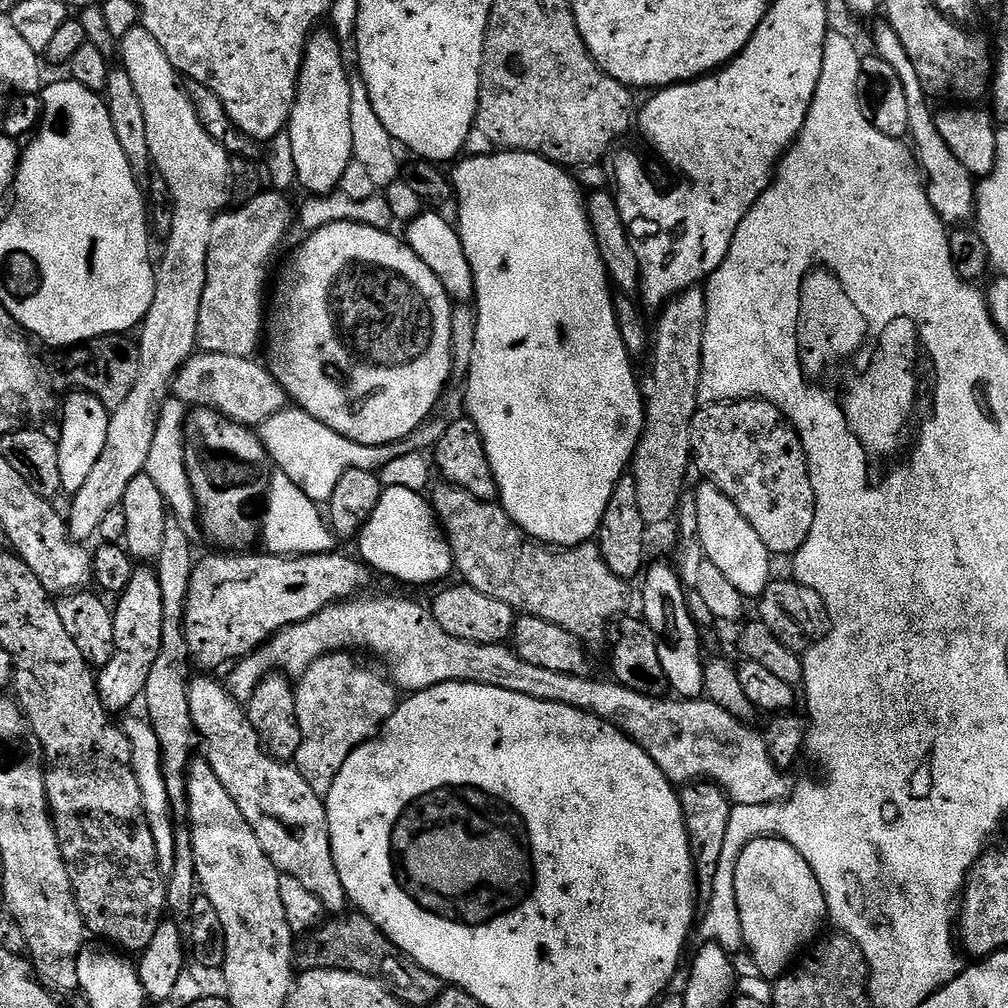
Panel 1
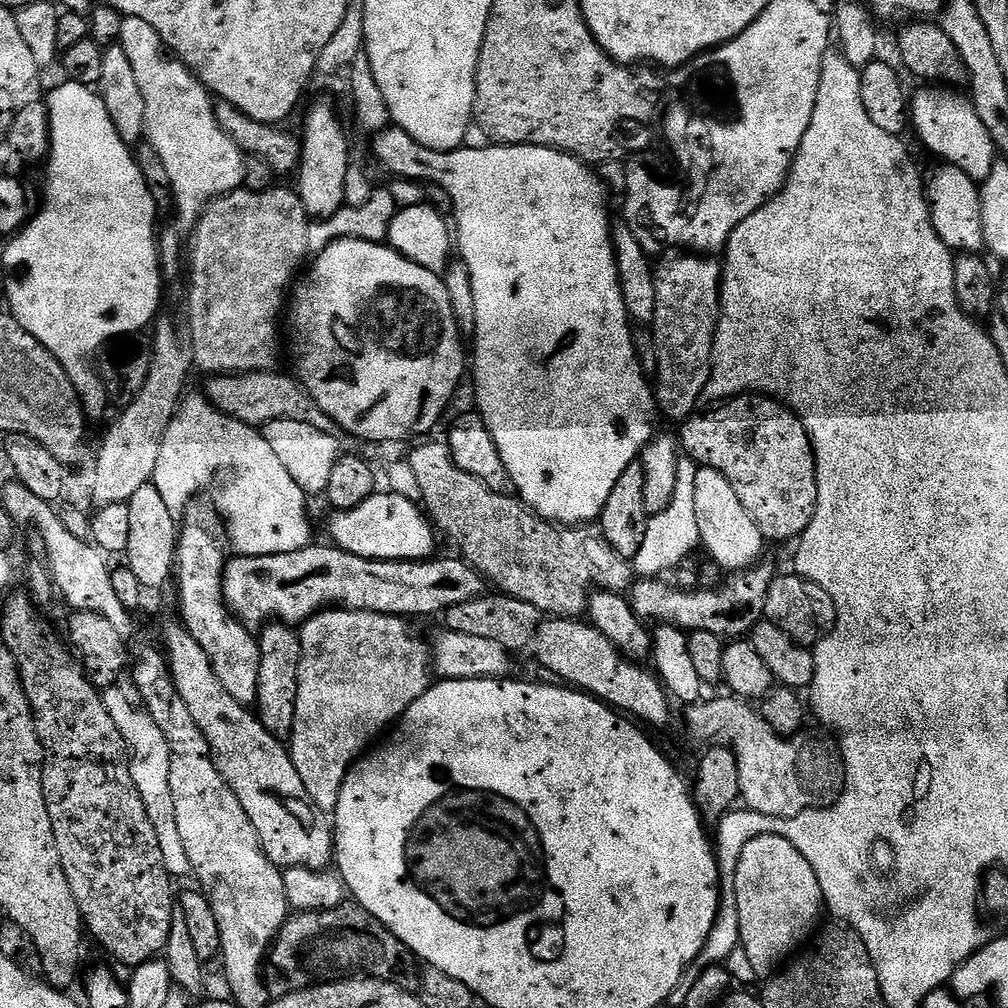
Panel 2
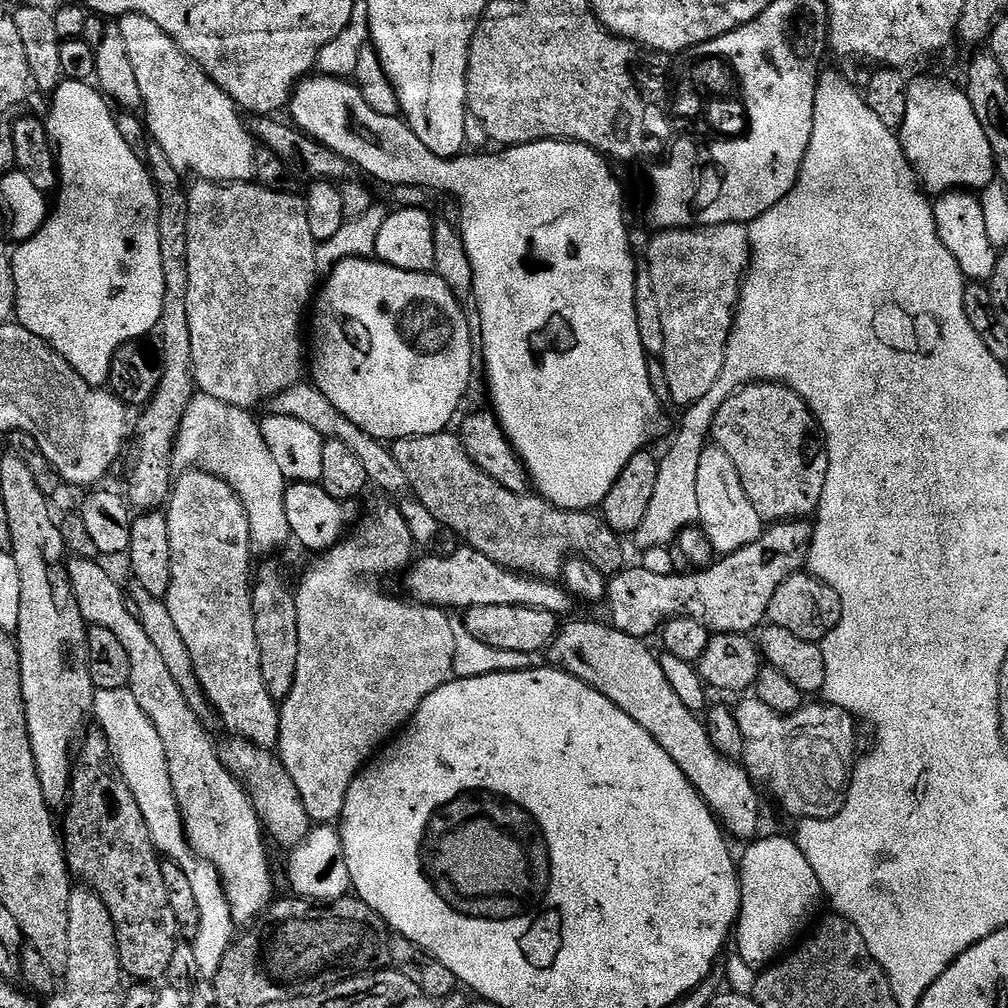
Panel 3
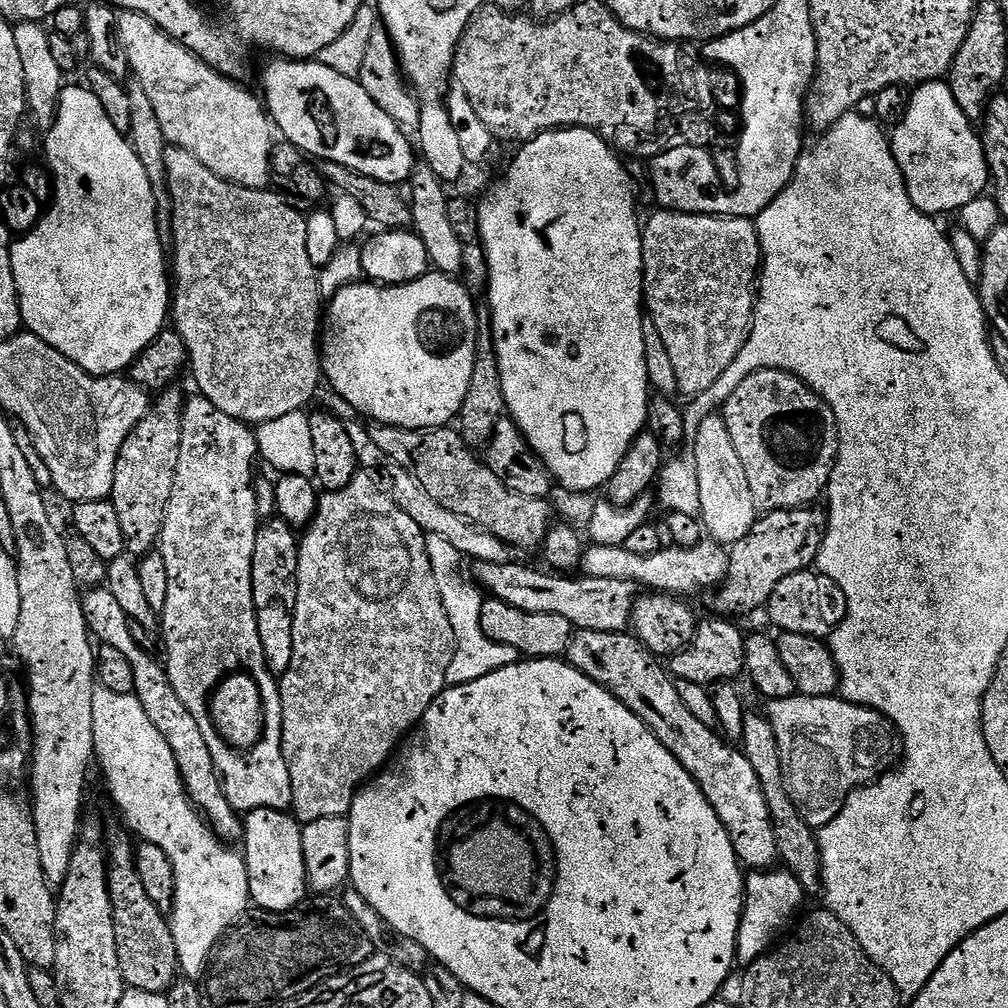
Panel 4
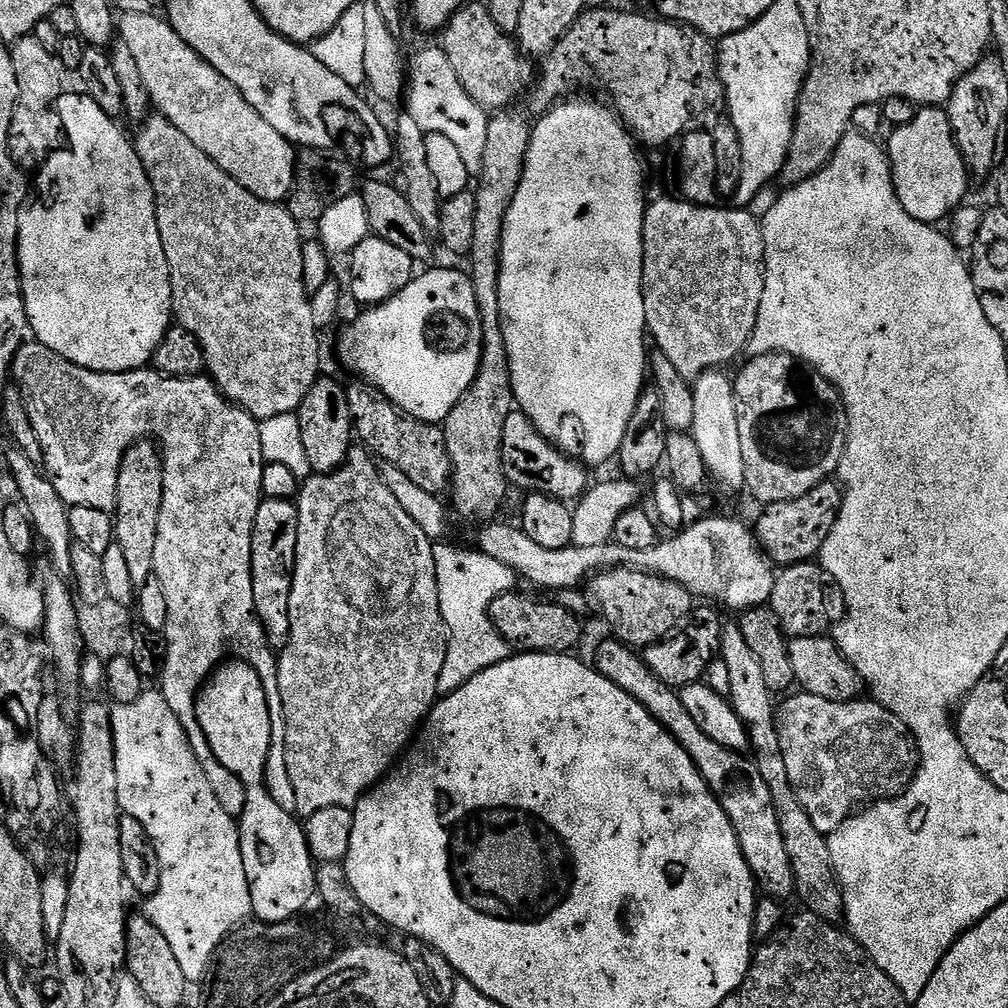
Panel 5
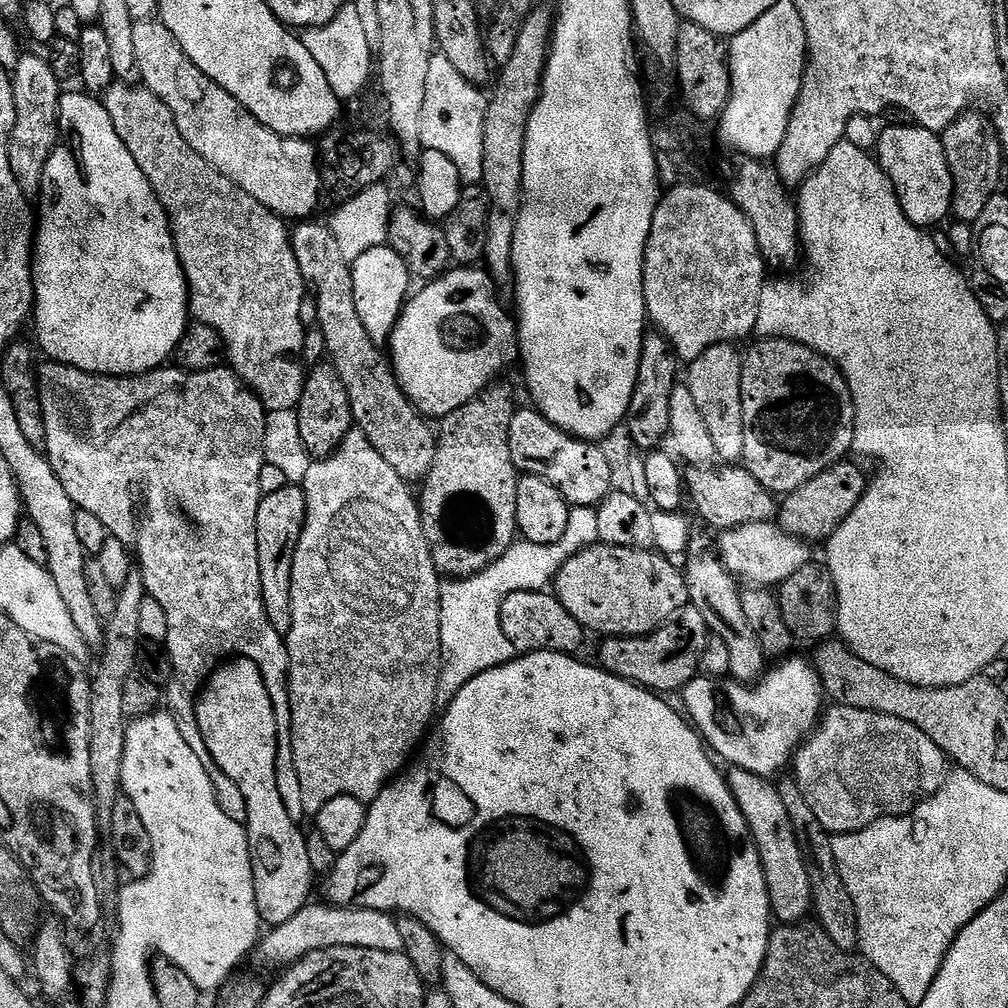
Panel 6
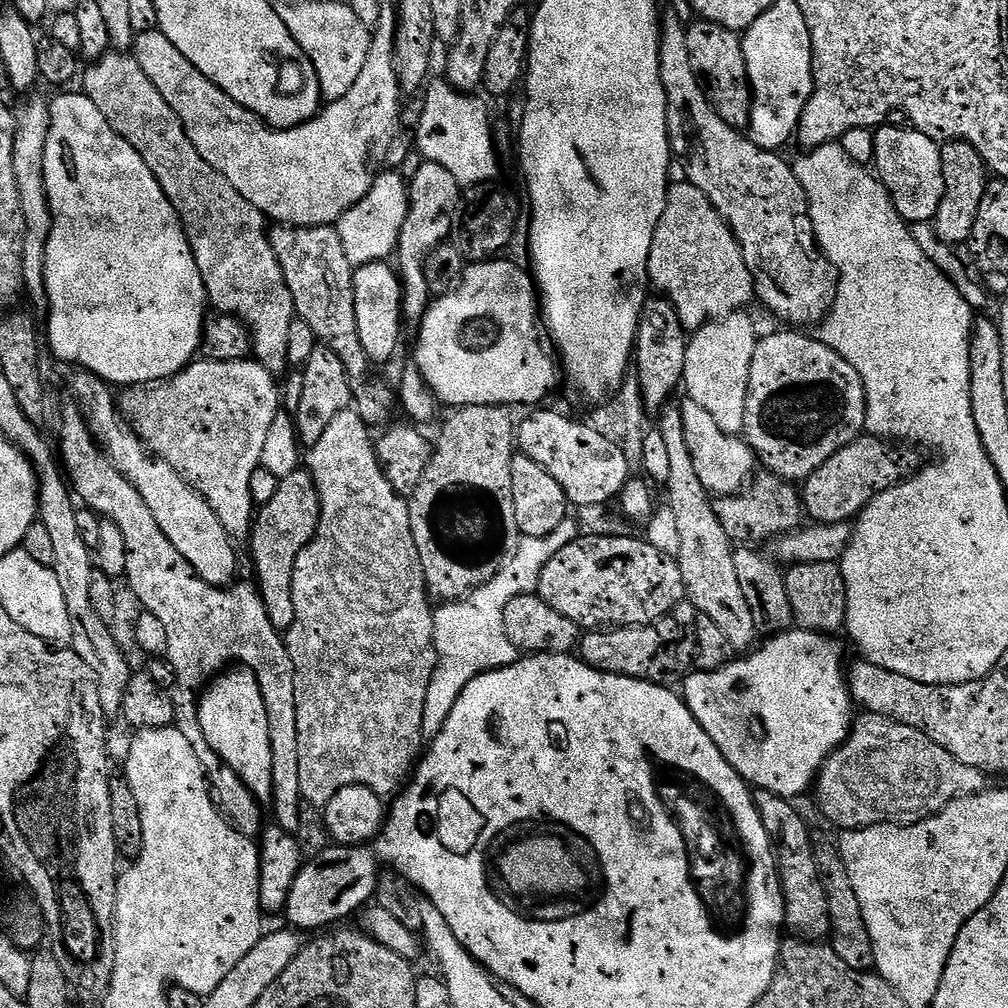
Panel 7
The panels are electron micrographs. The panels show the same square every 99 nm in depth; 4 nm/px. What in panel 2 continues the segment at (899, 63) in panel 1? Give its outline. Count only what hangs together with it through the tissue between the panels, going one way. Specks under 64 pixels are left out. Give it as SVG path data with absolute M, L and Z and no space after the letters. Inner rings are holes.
M941 163L926 180L926 195L928 198L928 209L930 218L934 222L934 230L938 238L946 247L952 249L953 253L975 252L977 254L985 251L984 243L984 202L982 199L982 188L977 181L970 178L970 174L962 174L953 164Z

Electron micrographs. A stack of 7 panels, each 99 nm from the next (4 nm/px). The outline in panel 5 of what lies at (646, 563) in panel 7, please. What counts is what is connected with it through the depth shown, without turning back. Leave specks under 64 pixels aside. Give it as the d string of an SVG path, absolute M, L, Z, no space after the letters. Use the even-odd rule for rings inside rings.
M606 568L591 577L591 599L600 607L604 620L613 628L615 639L637 650L667 640L694 611L694 597L678 582L663 580L634 568Z

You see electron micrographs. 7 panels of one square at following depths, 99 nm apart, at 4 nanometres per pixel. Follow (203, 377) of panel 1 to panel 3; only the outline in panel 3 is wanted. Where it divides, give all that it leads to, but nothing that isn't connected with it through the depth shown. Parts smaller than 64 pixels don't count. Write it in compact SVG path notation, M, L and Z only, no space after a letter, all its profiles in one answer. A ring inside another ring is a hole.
M299 382L291 386L290 390L282 390L282 394L275 396L270 402L271 415L284 415L286 418L296 418L301 422L306 422L311 429L316 430L324 440L337 440L354 450L354 454L361 460L362 466L366 469L369 485L381 488L384 492L404 492L409 491L408 479L402 470L402 466L392 456L391 447L383 440L375 440L366 430L358 430L354 422L350 422L344 414L339 413L331 404L330 398L322 394L315 384L311 382Z

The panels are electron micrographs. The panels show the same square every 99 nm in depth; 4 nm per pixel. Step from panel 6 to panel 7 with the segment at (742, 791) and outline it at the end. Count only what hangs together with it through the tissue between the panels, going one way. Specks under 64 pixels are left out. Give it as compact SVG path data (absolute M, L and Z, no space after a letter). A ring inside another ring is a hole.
M773 792L755 793L756 809L770 834L776 853L776 866L780 869L780 888L784 892L784 928L801 942L820 942L832 931L830 906L826 906L826 890L820 881L816 865L816 849L813 833L808 833L808 824L800 817L793 801L787 796Z

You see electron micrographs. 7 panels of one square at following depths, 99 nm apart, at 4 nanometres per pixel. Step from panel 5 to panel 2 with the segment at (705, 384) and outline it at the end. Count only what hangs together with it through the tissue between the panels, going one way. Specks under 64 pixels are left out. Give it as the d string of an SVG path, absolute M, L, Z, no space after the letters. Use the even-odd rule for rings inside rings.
M698 467L698 487L694 490L694 507L698 510L698 530L703 551L708 551L711 563L717 564L725 573L741 572L761 559L760 551L766 541L754 518L746 514L734 486L726 482L726 476L713 468Z

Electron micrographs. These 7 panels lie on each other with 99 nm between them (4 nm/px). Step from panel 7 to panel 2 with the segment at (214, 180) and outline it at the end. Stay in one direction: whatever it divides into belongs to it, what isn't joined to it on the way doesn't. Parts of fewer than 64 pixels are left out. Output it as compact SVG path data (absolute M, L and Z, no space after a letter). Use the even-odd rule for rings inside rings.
M273 186L265 192L249 192L237 190L229 192L227 196L219 196L204 209L195 228L191 229L192 236L192 273L188 276L188 332L190 347L192 350L192 362L197 369L208 372L209 377L226 376L229 374L243 374L245 372L266 372L273 367L276 360L276 351L280 348L280 336L276 333L276 323L281 323L286 312L286 301L290 296L290 289L293 287L296 270L301 266L304 258L308 256L306 242L307 228L310 217L301 202L299 193L288 188Z

